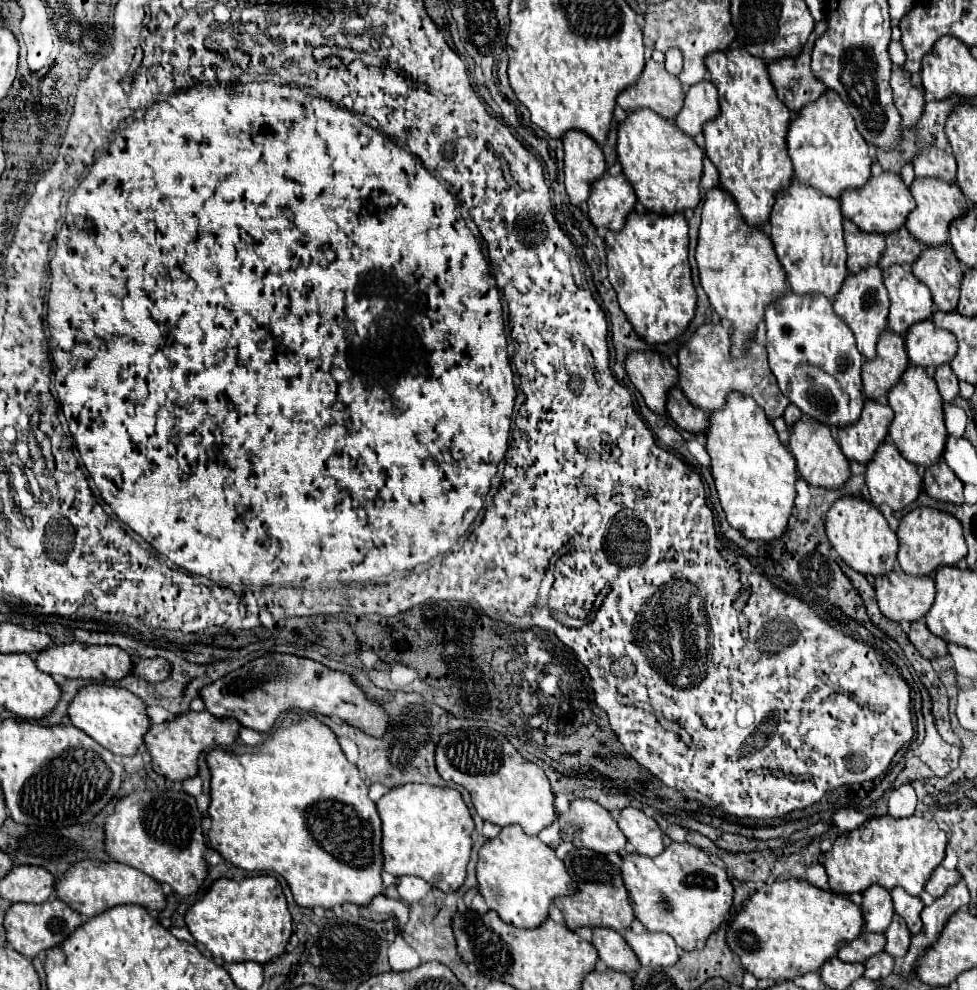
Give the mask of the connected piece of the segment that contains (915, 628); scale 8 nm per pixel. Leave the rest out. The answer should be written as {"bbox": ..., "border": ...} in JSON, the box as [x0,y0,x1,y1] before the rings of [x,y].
{"bbox":[908,619,948,659],"border":[[[918,619],[918,623],[910,623],[910,633],[908,633],[912,645],[920,651],[922,657],[926,659],[934,659],[934,657],[942,657],[948,653],[946,649],[946,641],[938,639],[936,635],[930,633],[930,629],[926,627],[924,619]]]}

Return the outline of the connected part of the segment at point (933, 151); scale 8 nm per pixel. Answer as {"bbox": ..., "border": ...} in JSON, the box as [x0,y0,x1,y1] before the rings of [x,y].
{"bbox":[914,147,956,181],"border":[[[924,147],[914,157],[916,177],[938,177],[944,181],[956,181],[956,161],[950,151],[938,147]]]}

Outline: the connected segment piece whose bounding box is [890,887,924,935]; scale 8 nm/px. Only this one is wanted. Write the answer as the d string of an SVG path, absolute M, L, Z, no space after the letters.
M894 887L890 891L890 895L892 895L892 901L894 901L894 911L906 921L910 933L916 935L922 929L922 921L920 921L920 911L924 909L922 899L908 895L902 887Z

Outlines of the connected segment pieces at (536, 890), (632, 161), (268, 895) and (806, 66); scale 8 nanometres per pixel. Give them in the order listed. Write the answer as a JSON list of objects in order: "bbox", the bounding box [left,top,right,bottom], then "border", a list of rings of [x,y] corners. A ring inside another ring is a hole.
[{"bbox":[476,823,576,929],"border":[[[516,823],[502,827],[494,839],[488,839],[480,847],[476,879],[488,909],[494,909],[508,925],[524,929],[538,927],[548,917],[548,909],[558,895],[576,893],[576,883],[566,873],[554,849],[536,835],[526,835]]]},{"bbox":[618,109,702,215],"border":[[[638,109],[618,127],[618,163],[628,183],[634,187],[638,201],[654,213],[670,215],[694,209],[700,203],[700,177],[702,177],[702,149],[692,137],[678,131],[676,125],[662,119],[650,109]]]},{"bbox":[184,875,292,965],"border":[[[272,875],[246,877],[242,881],[216,879],[208,893],[186,911],[184,921],[196,943],[204,945],[218,965],[242,961],[264,965],[284,953],[292,935],[292,917],[286,907],[286,897],[278,879]]]},{"bbox":[768,19,828,113],"border":[[[824,19],[816,23],[808,43],[802,47],[802,53],[794,59],[794,67],[792,67],[792,57],[784,57],[774,63],[768,63],[770,81],[774,83],[780,101],[792,113],[798,113],[806,103],[816,101],[826,91],[826,85],[820,79],[816,79],[810,71],[810,53],[814,41],[826,31],[826,27],[828,25]]]}]

